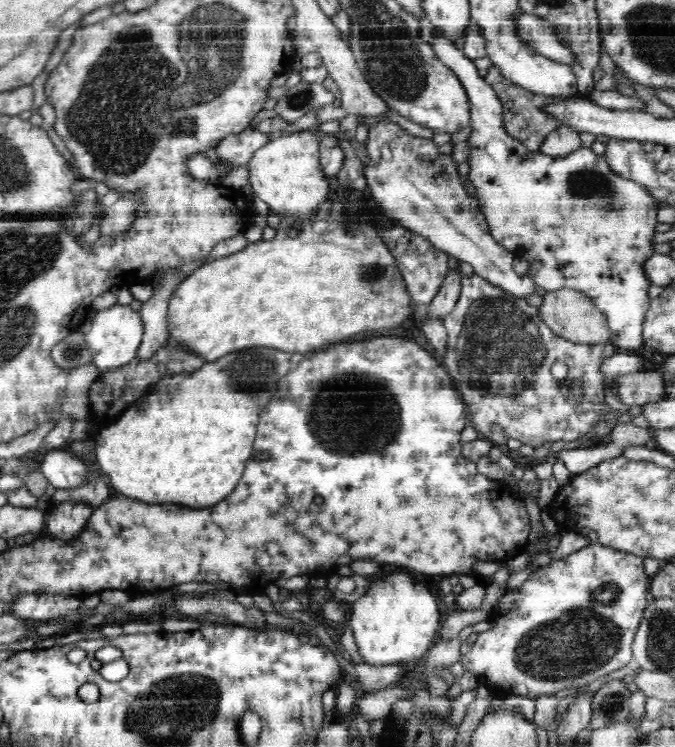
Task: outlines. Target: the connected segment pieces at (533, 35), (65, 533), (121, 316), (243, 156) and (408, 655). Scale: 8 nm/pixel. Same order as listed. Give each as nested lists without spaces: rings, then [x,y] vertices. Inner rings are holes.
[[[518,14],[516,26],[519,26],[519,36],[528,42],[538,54],[551,58],[560,64],[572,66],[578,62],[578,57],[572,53],[572,47],[562,43],[556,35],[556,27],[552,22],[535,14]]]
[[[58,502],[45,512],[44,532],[69,544],[84,531],[94,507],[82,502]]]
[[[115,304],[111,308],[98,311],[85,331],[85,348],[91,352],[91,362],[99,372],[120,369],[136,358],[143,340],[143,325],[139,312],[132,310],[130,305]]]
[[[254,128],[225,136],[214,148],[214,152],[220,161],[227,164],[246,165],[252,158],[253,152],[270,141],[268,134]]]
[[[383,568],[378,576],[372,578],[368,591],[353,602],[349,620],[364,663],[408,666],[425,660],[440,627],[436,602],[438,600],[427,589],[427,584],[415,581],[406,573]]]

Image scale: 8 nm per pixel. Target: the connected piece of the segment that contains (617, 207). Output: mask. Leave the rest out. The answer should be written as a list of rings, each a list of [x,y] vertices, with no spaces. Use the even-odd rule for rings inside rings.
[[[438,35],[432,41],[432,49],[436,48],[438,51],[438,57],[440,61],[446,63],[458,78],[463,83],[468,100],[470,103],[472,130],[470,136],[466,139],[468,145],[470,145],[470,156],[467,158],[469,163],[470,173],[469,179],[479,190],[479,204],[481,212],[489,222],[490,234],[493,238],[504,248],[510,250],[515,258],[522,259],[529,263],[527,275],[534,279],[534,282],[540,288],[543,288],[546,292],[560,290],[561,288],[576,289],[584,294],[588,295],[588,298],[592,299],[595,307],[601,311],[606,321],[608,321],[608,327],[611,335],[611,342],[624,351],[640,351],[644,346],[643,339],[643,324],[647,320],[647,310],[650,306],[651,296],[655,293],[652,288],[652,282],[648,279],[646,273],[644,273],[644,265],[654,255],[654,242],[652,242],[652,232],[658,224],[658,202],[654,197],[645,190],[644,186],[628,180],[627,178],[621,178],[619,174],[615,174],[612,171],[610,165],[608,165],[605,155],[597,155],[591,149],[591,147],[580,147],[578,150],[572,151],[570,154],[565,154],[561,157],[551,157],[547,154],[538,151],[529,151],[519,140],[512,138],[503,127],[503,106],[496,94],[496,91],[486,82],[485,77],[480,76],[478,68],[474,65],[474,61],[469,60],[465,56],[464,51],[459,50],[456,47],[454,41],[445,39],[442,35]]]

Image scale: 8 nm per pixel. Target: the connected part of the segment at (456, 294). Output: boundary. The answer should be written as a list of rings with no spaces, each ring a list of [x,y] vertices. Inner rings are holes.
[[[459,266],[453,271],[449,269],[442,281],[439,293],[426,306],[428,318],[435,318],[435,320],[445,319],[452,312],[456,302],[458,302],[458,298],[460,298],[460,278],[462,278],[462,275]]]

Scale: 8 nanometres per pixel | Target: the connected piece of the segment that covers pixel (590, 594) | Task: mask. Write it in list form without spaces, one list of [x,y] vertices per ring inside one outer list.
[[[592,543],[566,558],[553,560],[530,573],[518,588],[507,589],[497,602],[491,628],[477,635],[466,656],[456,665],[473,672],[501,699],[509,695],[536,699],[542,694],[587,686],[612,672],[625,668],[633,659],[632,642],[648,600],[648,575],[640,555]]]

